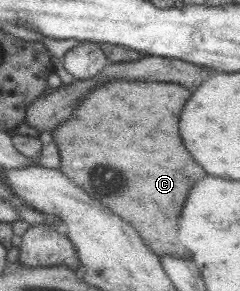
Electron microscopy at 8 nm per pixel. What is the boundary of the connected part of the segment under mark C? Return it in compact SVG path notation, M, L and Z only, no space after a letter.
M111 80L97 84L83 95L70 117L52 131L52 141L57 143L60 155L58 171L82 187L87 195L103 203L103 207L121 215L133 230L137 229L146 246L157 255L187 255L187 251L179 251L179 247L175 247L175 217L183 207L183 199L191 183L205 175L183 149L177 135L177 117L185 99L189 99L189 91L175 83Z

